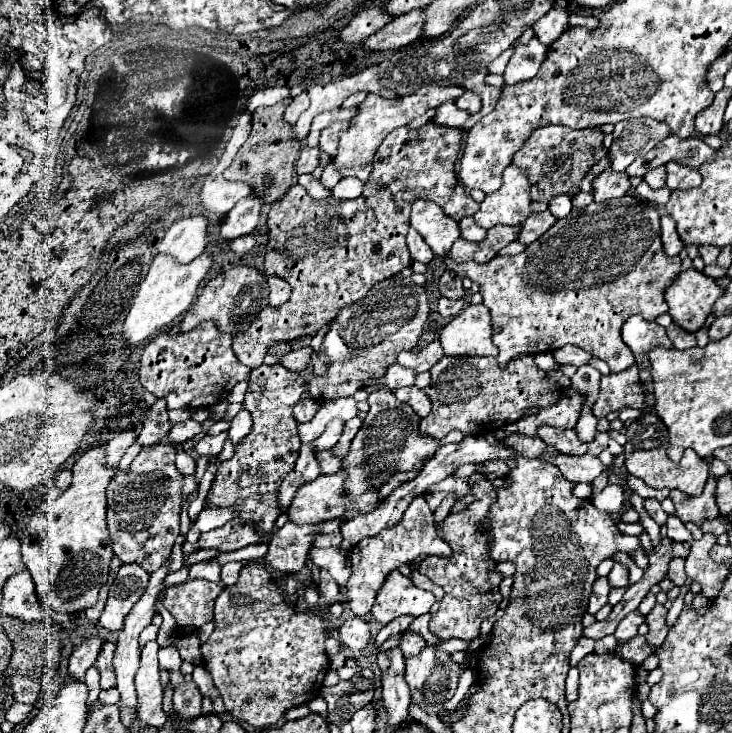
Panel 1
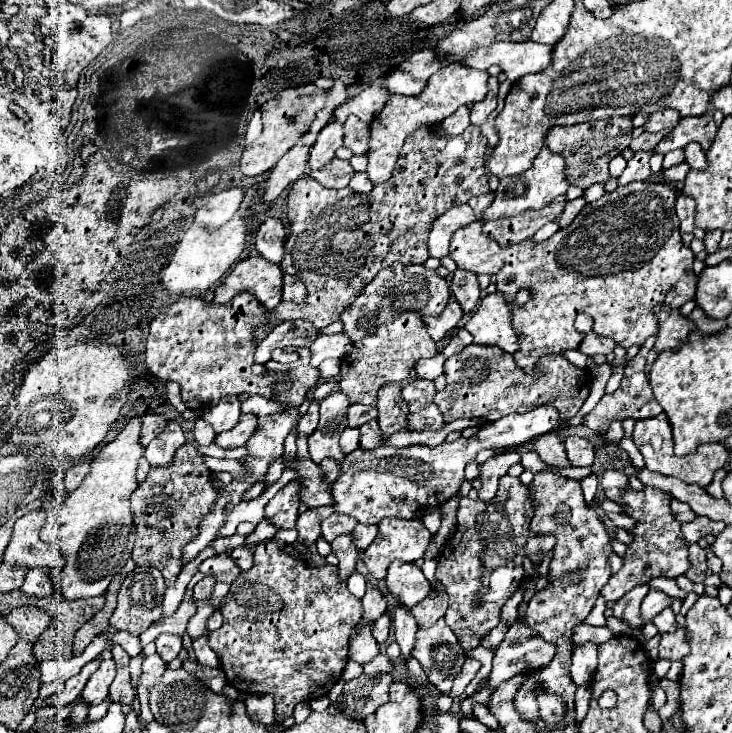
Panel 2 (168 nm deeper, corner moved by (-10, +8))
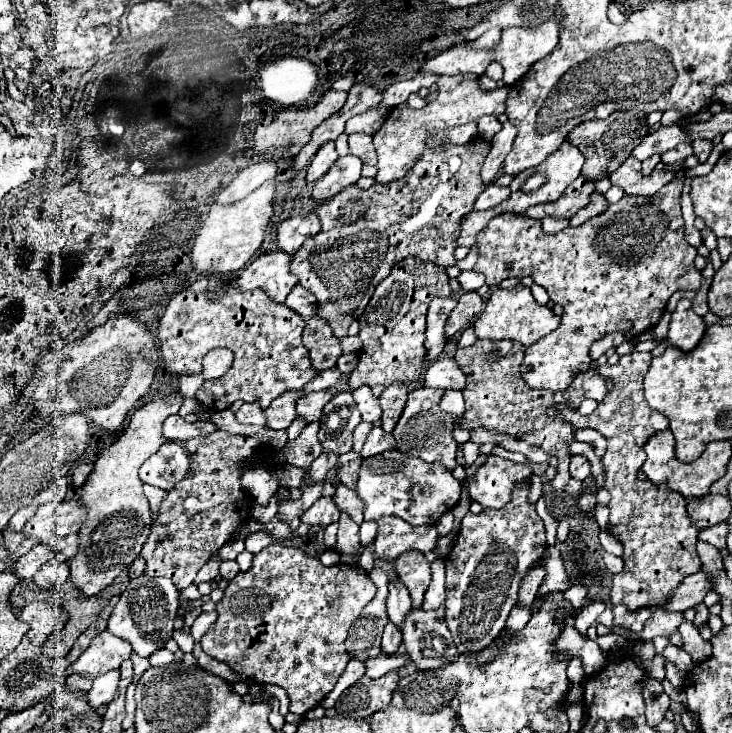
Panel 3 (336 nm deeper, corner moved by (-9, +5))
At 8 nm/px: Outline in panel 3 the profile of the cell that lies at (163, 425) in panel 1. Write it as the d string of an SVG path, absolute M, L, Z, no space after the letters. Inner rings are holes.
M176 441L164 443L150 459L140 467L140 479L158 489L170 491L174 485L188 475L188 455Z

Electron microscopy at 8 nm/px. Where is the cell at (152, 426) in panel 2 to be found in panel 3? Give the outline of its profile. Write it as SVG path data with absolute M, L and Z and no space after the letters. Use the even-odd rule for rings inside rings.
M172 415L164 421L164 437L166 439L172 439L172 441L188 441L192 437L198 437L198 435L208 435L208 433L214 433L216 431L216 425L206 419L206 421L194 421L194 423L186 423L184 417L180 415Z

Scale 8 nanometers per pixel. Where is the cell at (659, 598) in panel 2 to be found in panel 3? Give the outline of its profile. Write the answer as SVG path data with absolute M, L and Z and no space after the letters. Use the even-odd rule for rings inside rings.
M698 571L694 575L688 575L682 585L678 585L674 591L674 597L662 607L666 611L686 611L690 607L696 607L704 601L706 593L712 591L712 577L706 571Z

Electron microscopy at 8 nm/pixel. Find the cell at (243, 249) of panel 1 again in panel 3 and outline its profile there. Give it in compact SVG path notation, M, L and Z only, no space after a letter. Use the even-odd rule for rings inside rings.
M314 211L286 219L284 223L278 225L278 249L292 255L294 251L298 251L298 247L302 247L302 243L308 237L318 235L318 229L320 229L320 219Z

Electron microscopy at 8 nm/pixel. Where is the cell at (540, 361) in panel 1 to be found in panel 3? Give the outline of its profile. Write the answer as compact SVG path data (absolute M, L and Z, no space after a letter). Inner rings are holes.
M630 353L620 357L616 365L598 366L596 372L610 379L614 387L604 397L604 401L598 403L592 415L584 417L576 409L570 409L566 405L558 407L560 415L566 417L566 423L570 423L572 427L590 427L600 431L608 439L608 451L602 457L602 463L606 467L604 487L612 495L608 503L608 531L624 547L624 571L614 577L610 599L612 605L624 603L630 611L642 607L662 607L662 603L666 603L666 597L670 597L670 591L674 591L674 587L678 587L678 583L682 583L686 575L692 575L702 567L696 553L700 529L692 525L692 519L686 511L686 497L668 489L658 489L654 483L636 477L646 461L646 439L650 439L650 435L656 435L658 431L668 429L668 419L662 413L654 411L646 403L642 393L642 379L648 371L650 359L650 353Z

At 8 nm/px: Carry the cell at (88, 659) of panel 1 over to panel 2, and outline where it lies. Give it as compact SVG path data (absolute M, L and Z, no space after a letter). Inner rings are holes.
M97 656L95 660L91 660L89 664L85 664L77 676L73 676L73 678L69 678L69 680L65 682L65 688L63 688L63 690L59 690L59 692L57 692L53 698L49 698L47 702L39 702L37 706L49 704L49 706L61 708L61 706L65 706L65 704L75 702L75 700L81 696L81 690L85 688L85 684L87 684L87 680L91 678L91 674L99 668L101 660L103 660L103 656Z

